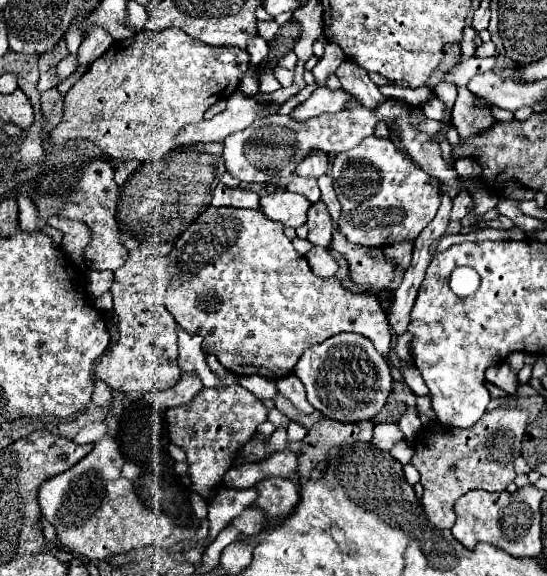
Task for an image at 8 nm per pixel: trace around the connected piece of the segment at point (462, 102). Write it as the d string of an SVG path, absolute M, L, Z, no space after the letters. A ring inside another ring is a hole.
M459 87L459 97L455 101L451 121L463 139L483 133L485 129L491 129L493 123L497 123L489 109L477 109L477 107L473 107L475 103L471 103L471 101L475 101L473 93L469 93L467 87Z

